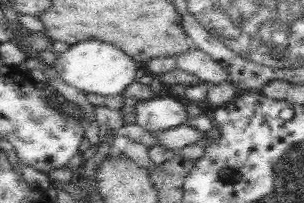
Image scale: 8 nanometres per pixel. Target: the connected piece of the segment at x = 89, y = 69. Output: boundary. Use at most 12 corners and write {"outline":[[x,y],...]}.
{"outline":[[82,40],[57,55],[63,80],[117,97],[142,73],[107,41]]}

